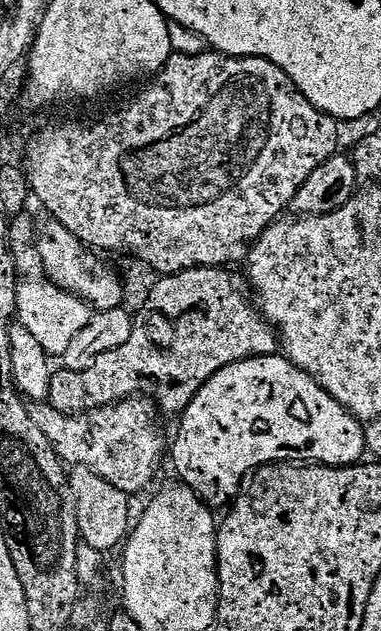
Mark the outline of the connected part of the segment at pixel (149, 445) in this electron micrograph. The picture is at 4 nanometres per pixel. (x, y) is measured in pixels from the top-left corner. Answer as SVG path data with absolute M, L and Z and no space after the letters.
M142 394L77 414L56 410L48 402L31 403L29 410L32 422L40 426L59 460L92 470L92 474L127 494L142 492L153 482L162 464L162 455L168 452L168 440L162 437L162 428L158 425L160 409Z

